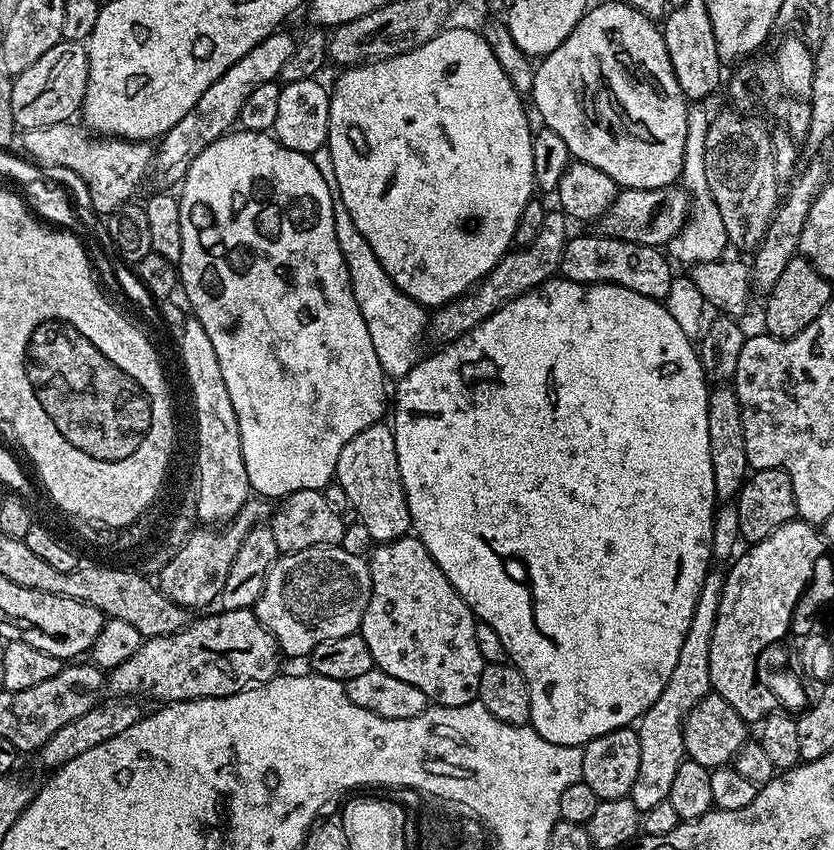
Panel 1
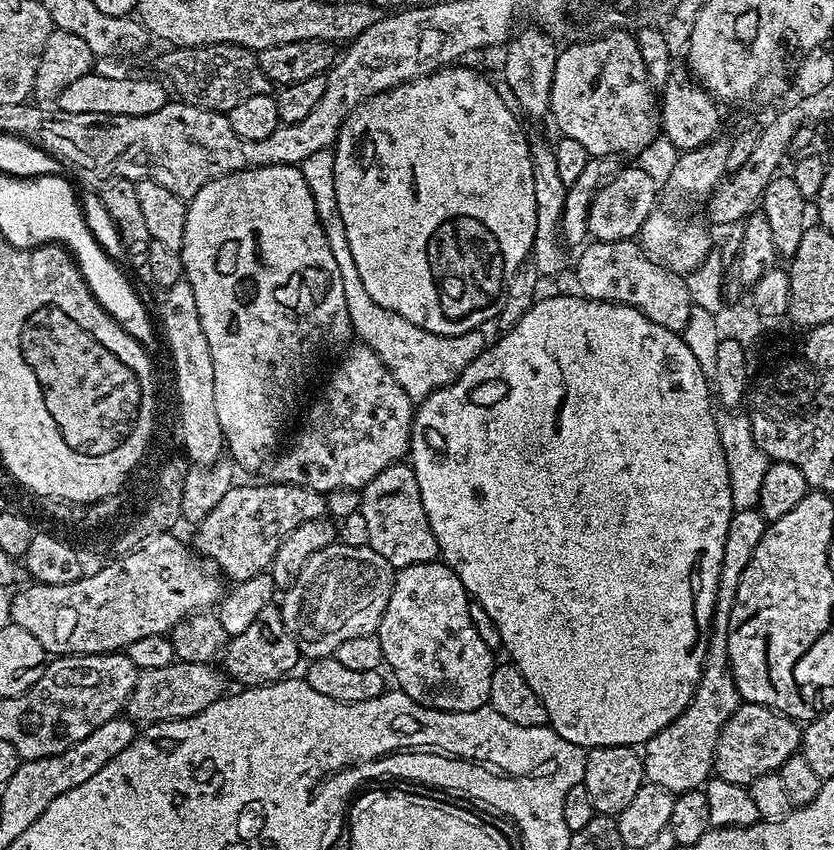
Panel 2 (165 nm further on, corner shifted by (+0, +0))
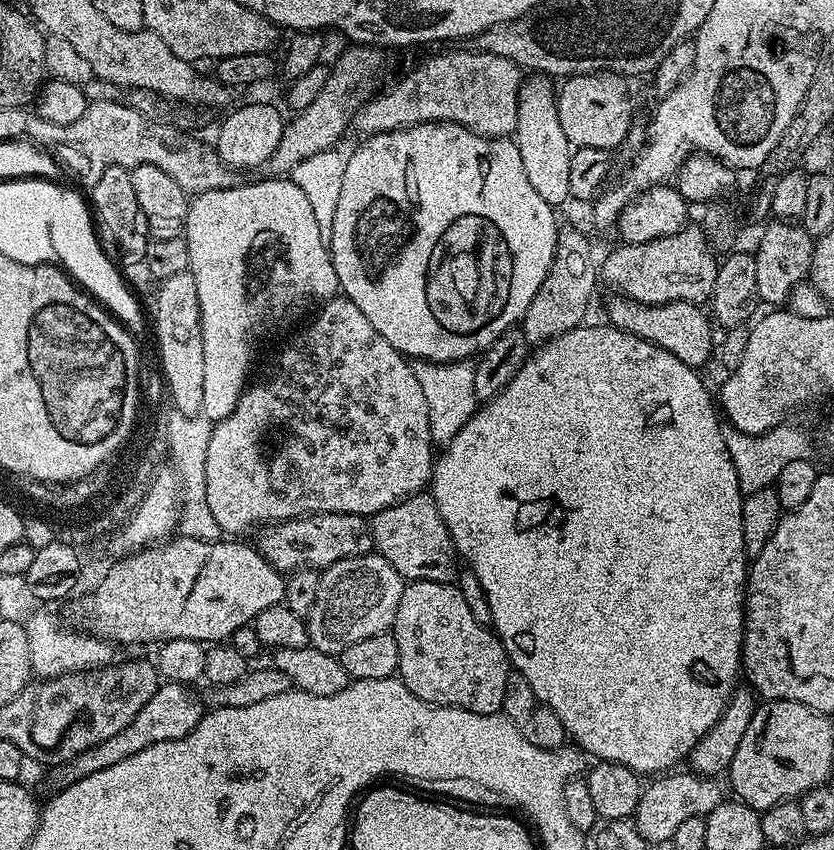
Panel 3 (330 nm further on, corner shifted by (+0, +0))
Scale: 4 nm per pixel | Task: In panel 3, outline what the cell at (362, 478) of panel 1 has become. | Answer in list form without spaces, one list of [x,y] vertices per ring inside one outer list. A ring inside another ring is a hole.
[[[431,495],[408,496],[386,510],[375,512],[370,518],[370,531],[375,551],[405,581],[433,580],[446,584],[453,579],[452,567],[458,564],[458,553]]]

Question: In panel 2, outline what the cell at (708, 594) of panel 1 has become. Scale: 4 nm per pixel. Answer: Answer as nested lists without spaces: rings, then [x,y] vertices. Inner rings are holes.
[[[757,507],[733,511],[730,527],[726,530],[726,546],[722,550],[722,570],[718,578],[718,594],[714,598],[712,633],[708,636],[704,669],[696,684],[696,693],[686,710],[674,718],[674,722],[658,730],[654,738],[642,745],[645,781],[654,786],[662,786],[670,793],[679,794],[700,788],[713,775],[720,731],[730,714],[734,714],[734,710],[738,710],[742,703],[728,661],[730,610],[734,610],[734,597],[738,595],[738,582],[742,582],[742,570],[746,570],[768,526],[769,521],[764,519]]]

